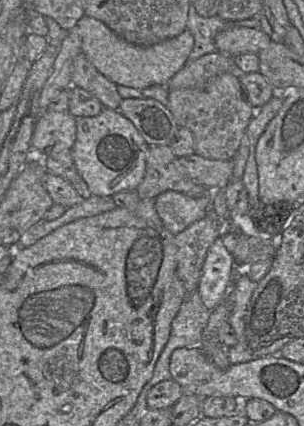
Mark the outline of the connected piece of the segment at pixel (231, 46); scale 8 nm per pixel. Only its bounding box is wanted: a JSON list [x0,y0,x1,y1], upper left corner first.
[215,26,271,57]

